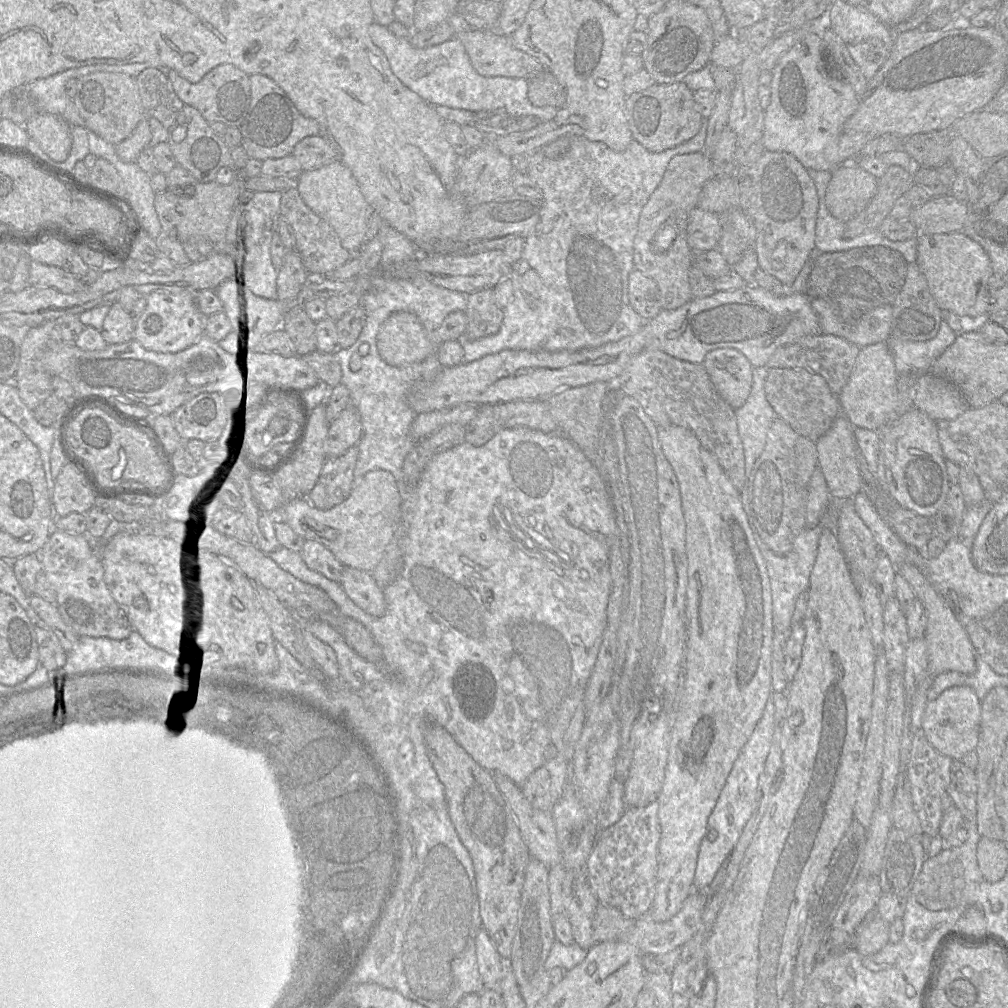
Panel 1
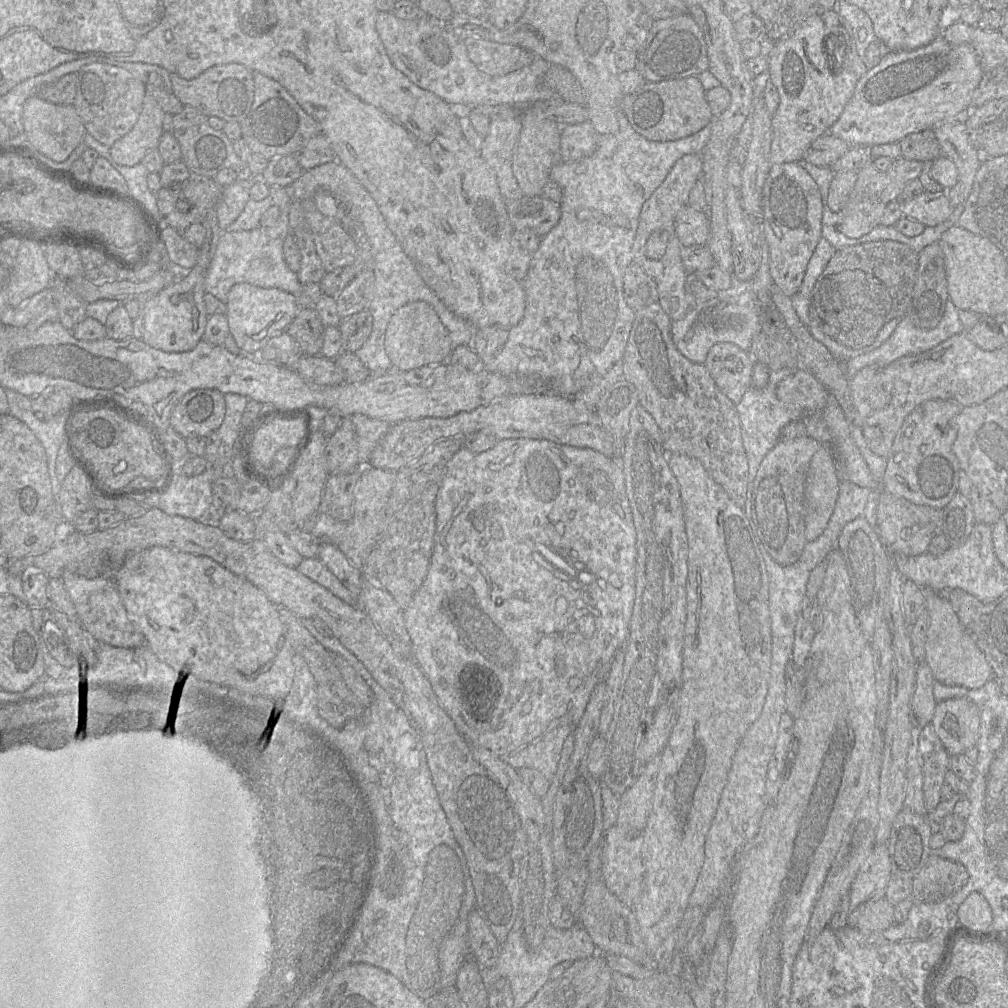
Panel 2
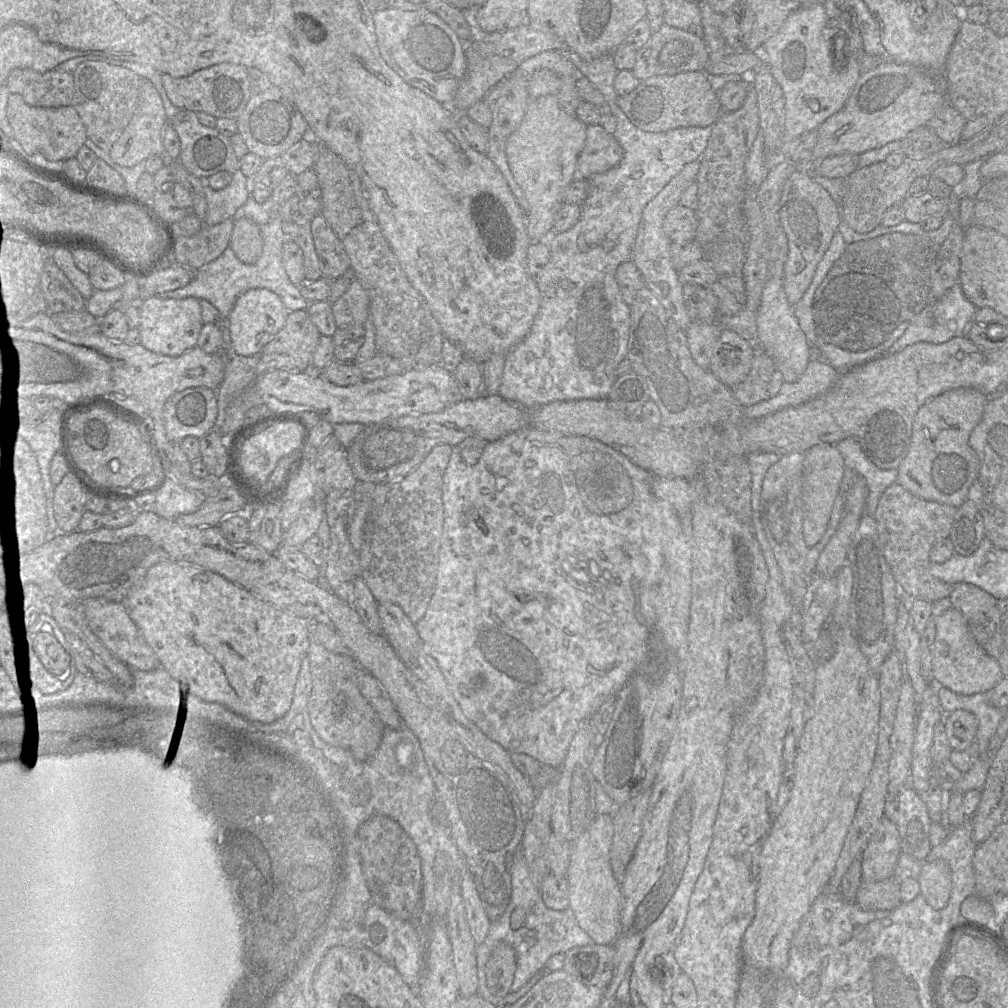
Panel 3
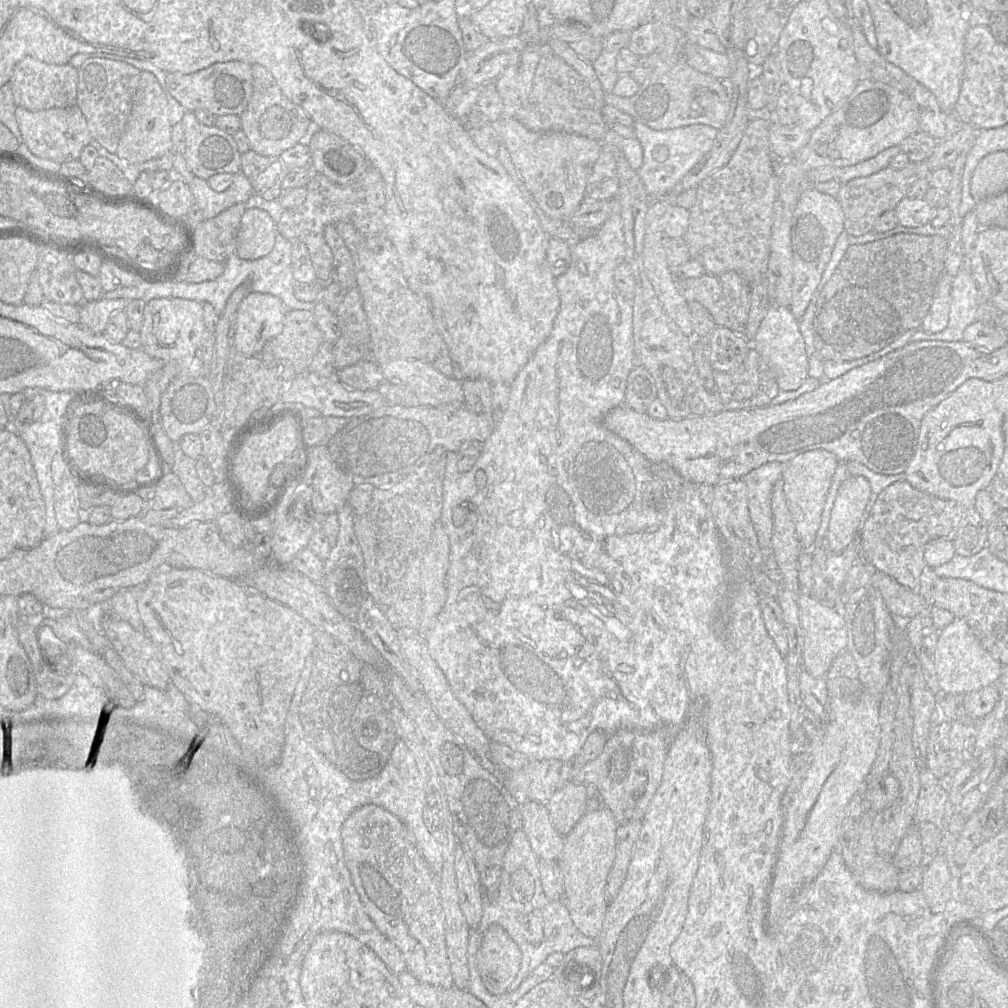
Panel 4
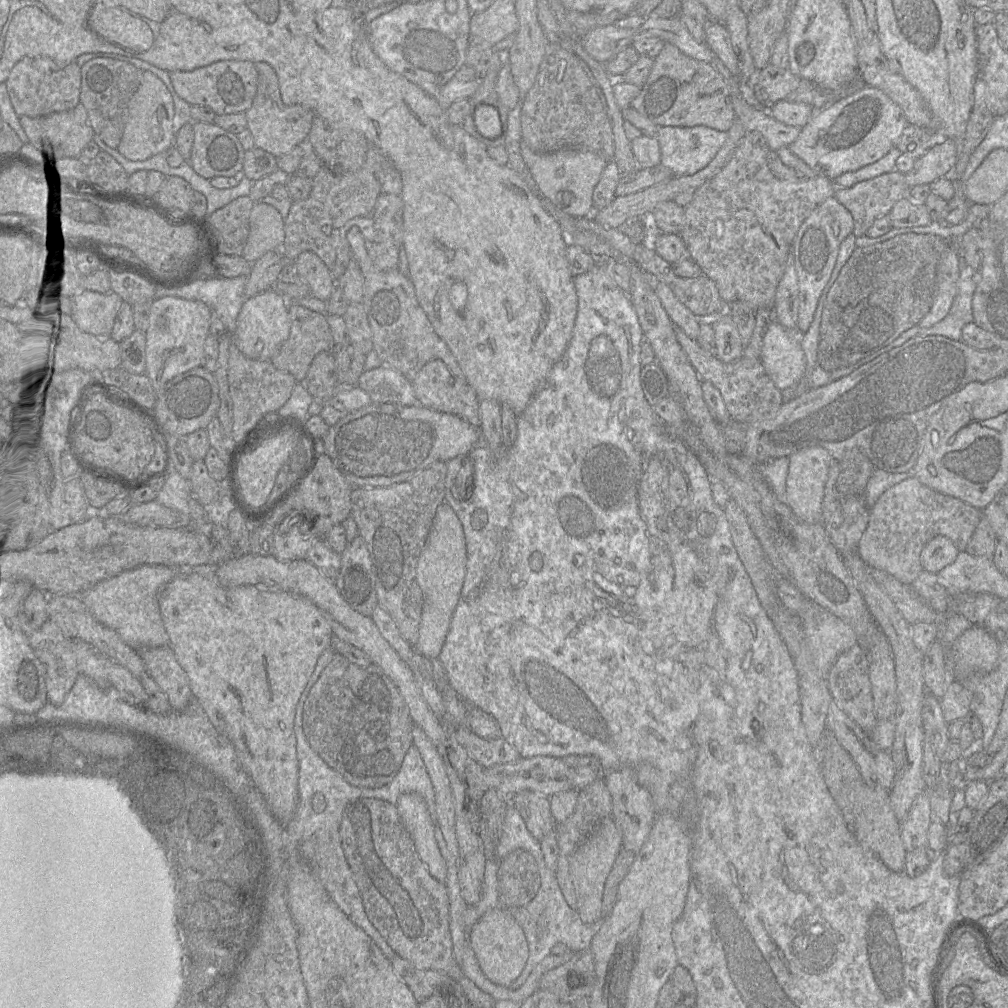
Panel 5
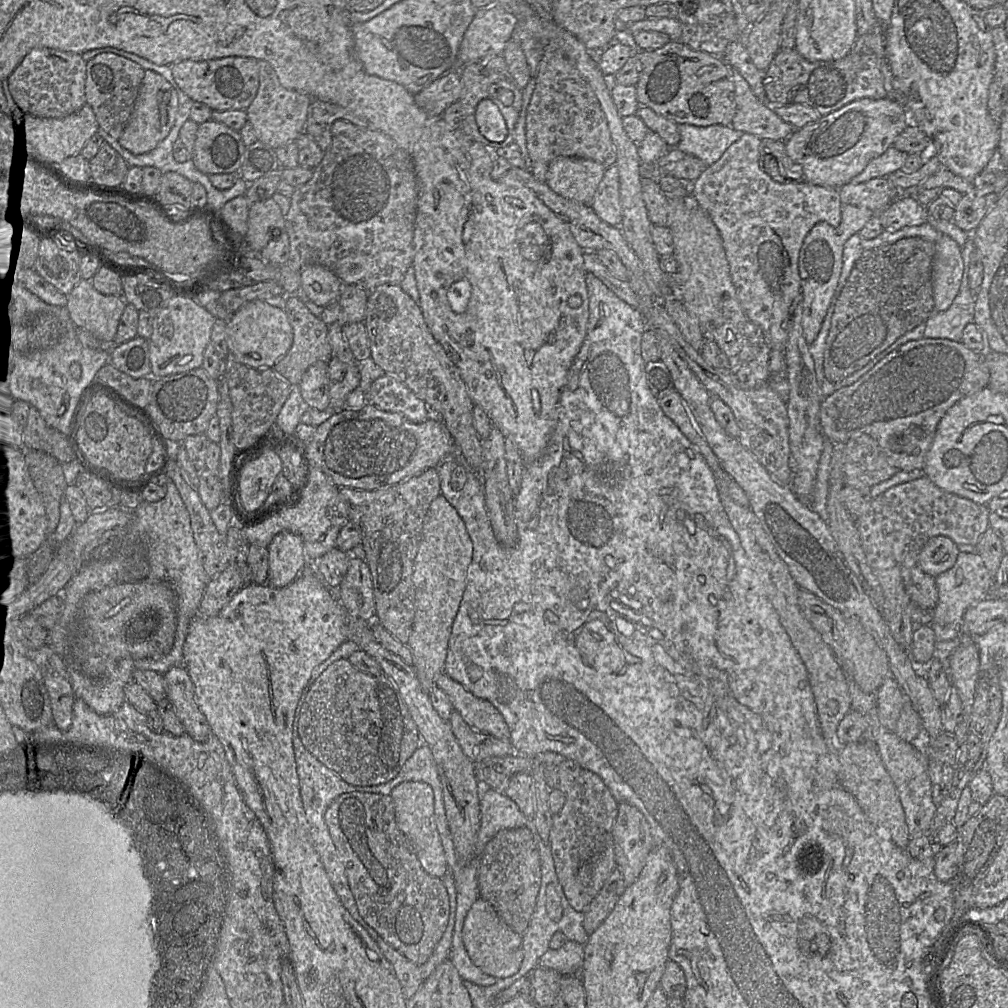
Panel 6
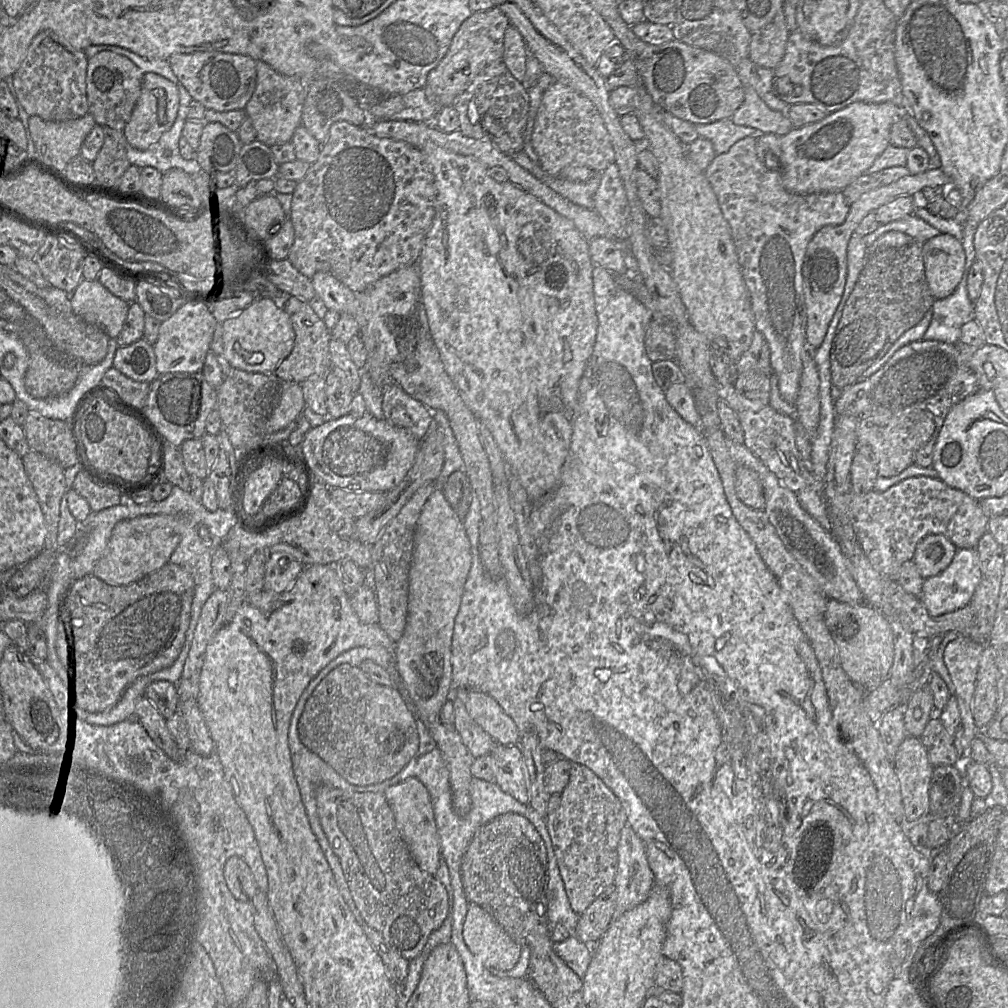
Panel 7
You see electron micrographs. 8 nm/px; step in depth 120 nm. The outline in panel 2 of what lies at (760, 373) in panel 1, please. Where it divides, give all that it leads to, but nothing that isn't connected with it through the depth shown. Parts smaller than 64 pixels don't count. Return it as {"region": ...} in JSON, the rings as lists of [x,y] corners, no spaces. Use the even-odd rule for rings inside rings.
{"region":[[[784,367],[772,370],[769,383],[763,389],[749,387],[741,401],[736,405],[741,423],[741,435],[749,463],[748,482],[754,483],[758,469],[766,454],[780,439],[781,430],[791,421],[799,418],[800,413],[787,410],[776,395],[776,389],[781,380],[793,374],[799,367]]]}

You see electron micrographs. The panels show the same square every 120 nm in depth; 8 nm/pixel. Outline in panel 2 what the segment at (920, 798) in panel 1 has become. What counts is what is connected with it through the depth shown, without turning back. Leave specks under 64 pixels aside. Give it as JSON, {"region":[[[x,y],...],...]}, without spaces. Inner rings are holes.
{"region":[[[927,724],[919,736],[919,763],[923,772],[923,795],[928,812],[934,811],[942,800],[941,787],[946,772],[951,769],[950,757],[932,724]]]}

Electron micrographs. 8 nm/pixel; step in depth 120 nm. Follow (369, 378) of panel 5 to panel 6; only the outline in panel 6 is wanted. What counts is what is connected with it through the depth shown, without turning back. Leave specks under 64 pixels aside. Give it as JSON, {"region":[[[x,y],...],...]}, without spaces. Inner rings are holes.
{"region":[[[384,374],[374,380],[366,396],[367,402],[378,409],[399,413],[412,423],[425,422],[433,415],[422,399],[390,374]]]}

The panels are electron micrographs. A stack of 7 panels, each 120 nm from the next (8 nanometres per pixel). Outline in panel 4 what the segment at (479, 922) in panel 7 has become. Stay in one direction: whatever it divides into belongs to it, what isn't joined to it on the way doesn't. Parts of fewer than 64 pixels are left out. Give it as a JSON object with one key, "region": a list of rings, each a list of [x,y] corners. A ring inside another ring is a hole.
{"region":[[[491,926],[484,935],[478,953],[478,966],[488,991],[495,995],[509,992],[522,962],[516,942],[500,926]]]}

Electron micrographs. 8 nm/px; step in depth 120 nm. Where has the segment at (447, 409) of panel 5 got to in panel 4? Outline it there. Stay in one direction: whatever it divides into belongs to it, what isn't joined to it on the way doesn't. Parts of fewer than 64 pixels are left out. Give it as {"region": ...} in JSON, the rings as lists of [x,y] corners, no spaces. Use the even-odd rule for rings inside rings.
{"region":[[[398,359],[380,364],[388,382],[411,389],[421,407],[463,404],[461,380],[448,377],[432,365],[415,359]]]}

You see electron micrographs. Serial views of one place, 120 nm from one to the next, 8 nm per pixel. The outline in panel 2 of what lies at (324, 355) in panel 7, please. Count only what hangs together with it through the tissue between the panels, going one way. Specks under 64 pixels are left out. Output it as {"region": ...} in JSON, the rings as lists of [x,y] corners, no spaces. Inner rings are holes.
{"region":[[[314,307],[300,310],[286,332],[296,341],[302,355],[320,354],[324,325]]]}

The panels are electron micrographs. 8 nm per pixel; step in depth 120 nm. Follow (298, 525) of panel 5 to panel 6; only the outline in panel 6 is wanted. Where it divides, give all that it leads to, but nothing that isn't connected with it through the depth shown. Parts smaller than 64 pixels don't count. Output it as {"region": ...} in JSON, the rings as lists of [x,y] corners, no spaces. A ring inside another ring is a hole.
{"region":[[[282,531],[273,538],[268,554],[267,583],[275,588],[293,583],[308,562],[301,536],[290,531]]]}

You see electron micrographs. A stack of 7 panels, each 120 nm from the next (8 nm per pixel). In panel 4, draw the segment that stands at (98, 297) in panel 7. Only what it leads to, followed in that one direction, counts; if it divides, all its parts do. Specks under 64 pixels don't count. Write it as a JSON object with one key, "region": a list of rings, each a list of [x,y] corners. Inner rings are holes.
{"region":[[[126,298],[84,301],[80,308],[80,323],[93,332],[104,333],[112,314],[126,310],[131,300]]]}

